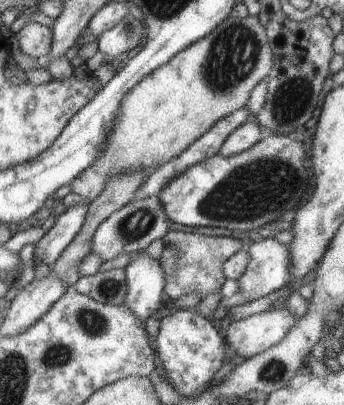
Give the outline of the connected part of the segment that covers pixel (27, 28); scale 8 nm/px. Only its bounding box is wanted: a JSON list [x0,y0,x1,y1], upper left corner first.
[16,22,52,61]

